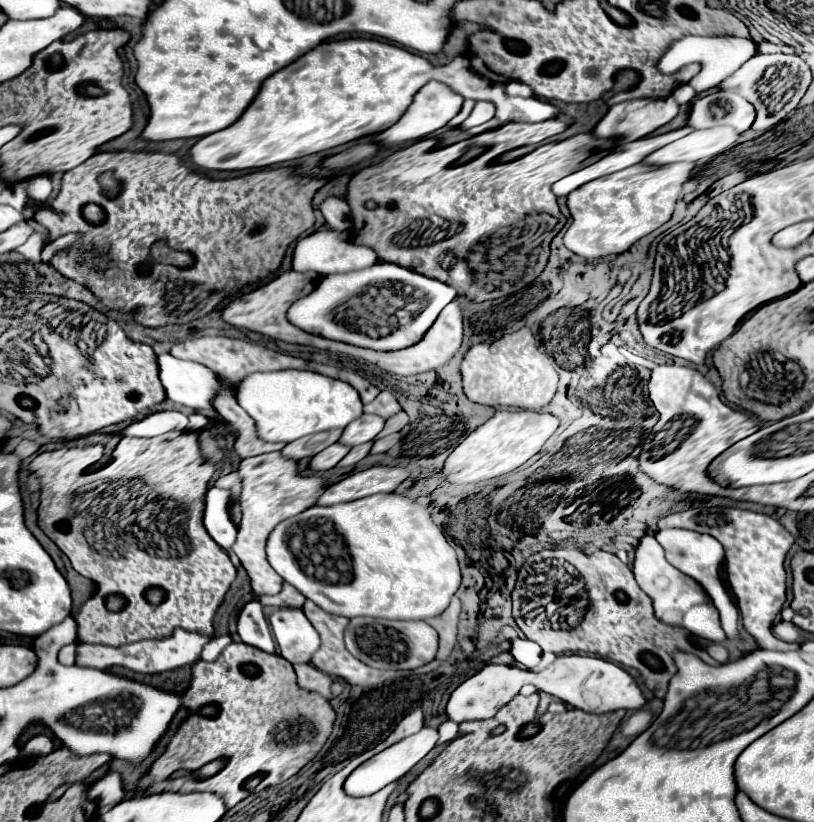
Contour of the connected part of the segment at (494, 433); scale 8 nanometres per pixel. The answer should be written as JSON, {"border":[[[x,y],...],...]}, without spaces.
{"border":[[[495,411],[485,425],[471,431],[447,457],[443,475],[451,483],[479,483],[501,477],[521,467],[529,457],[541,451],[545,441],[559,427],[559,419],[539,411]]]}

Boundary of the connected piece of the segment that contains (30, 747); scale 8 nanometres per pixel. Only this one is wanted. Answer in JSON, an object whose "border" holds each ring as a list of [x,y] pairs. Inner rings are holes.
{"border":[[[41,733],[41,735],[35,735],[31,737],[23,747],[21,747],[21,755],[45,755],[45,753],[51,753],[53,751],[53,741],[49,735]]]}

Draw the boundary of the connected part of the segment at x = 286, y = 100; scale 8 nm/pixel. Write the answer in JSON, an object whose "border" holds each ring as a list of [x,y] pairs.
{"border":[[[339,39],[339,41],[327,41],[321,43],[317,49],[305,53],[301,59],[293,61],[291,65],[277,71],[273,77],[267,77],[261,85],[261,91],[253,99],[253,103],[247,107],[247,111],[241,115],[239,121],[235,121],[231,127],[211,133],[199,143],[191,147],[191,157],[195,165],[203,169],[263,169],[269,165],[279,165],[285,161],[293,161],[305,155],[313,155],[319,151],[327,151],[339,145],[345,145],[349,141],[385,131],[393,123],[401,119],[401,115],[407,111],[409,103],[413,103],[415,93],[429,81],[443,81],[457,93],[461,93],[465,99],[477,99],[477,101],[491,101],[497,107],[497,115],[501,123],[509,121],[529,121],[539,123],[547,119],[555,119],[561,111],[543,99],[537,97],[511,97],[505,93],[505,83],[493,83],[481,75],[477,75],[471,69],[471,63],[465,55],[455,57],[449,65],[435,67],[425,57],[411,53],[407,49],[401,49],[387,41],[377,39]]]}

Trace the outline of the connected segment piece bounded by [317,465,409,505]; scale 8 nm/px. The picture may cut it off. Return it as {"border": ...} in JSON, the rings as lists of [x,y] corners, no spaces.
{"border":[[[375,465],[365,471],[357,471],[333,485],[329,485],[323,495],[317,499],[319,505],[337,505],[369,497],[375,493],[391,493],[397,485],[409,477],[409,471],[403,467],[383,467]]]}

